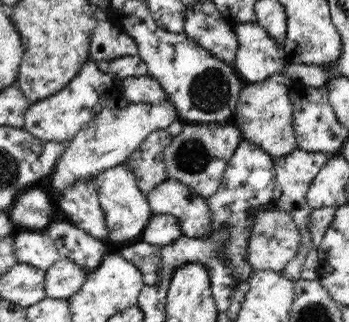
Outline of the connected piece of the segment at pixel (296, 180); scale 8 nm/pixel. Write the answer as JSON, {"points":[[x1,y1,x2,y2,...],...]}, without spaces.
{"points":[[295,149,293,152,282,157,274,159,275,164,275,192,272,204,287,211,298,226,298,231,301,236,309,236,309,227,307,227,307,218,314,209,309,206,306,201,306,194,310,184,313,182,315,175,317,175,323,166,326,166,330,159,329,154,321,152,307,152,301,149]]}

